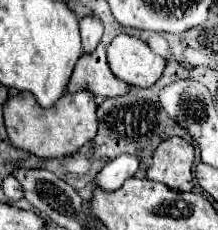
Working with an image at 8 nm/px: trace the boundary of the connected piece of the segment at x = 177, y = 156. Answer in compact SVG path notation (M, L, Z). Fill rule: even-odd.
M179 136L167 138L155 148L153 164L145 170L145 178L163 182L179 192L189 192L193 190L193 158L195 150L187 140Z

